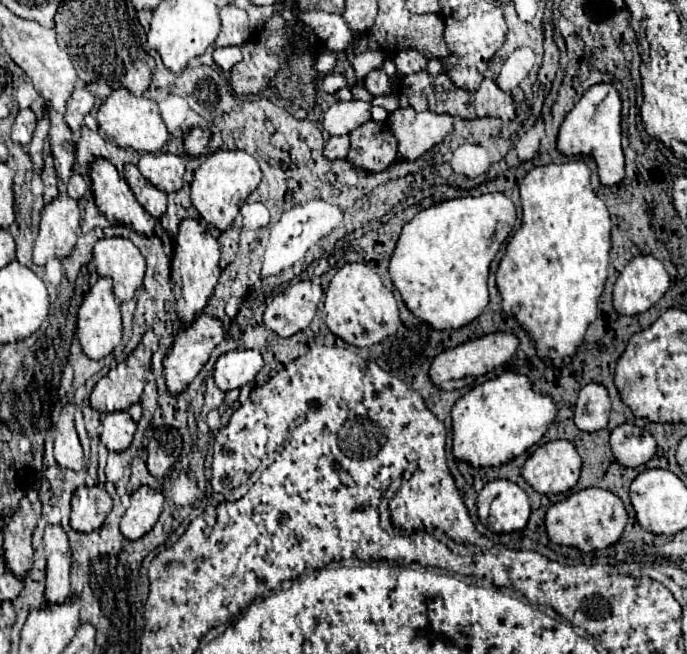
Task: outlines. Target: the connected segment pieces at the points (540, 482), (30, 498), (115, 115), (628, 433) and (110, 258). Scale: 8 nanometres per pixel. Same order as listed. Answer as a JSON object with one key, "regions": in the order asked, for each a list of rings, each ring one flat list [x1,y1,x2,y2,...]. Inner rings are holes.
{"regions":[[[549,441,525,461,521,477,537,493,565,493,577,483,581,465,573,443]],[[29,491,21,501,19,509,13,513,5,533,5,563,7,569,17,577,23,579,27,571,31,571,33,563,33,547,31,547,31,533,35,523,41,517,41,503,35,491]],[[119,87,115,89,99,107,97,113,97,121,99,121,99,129,105,133,105,137,119,145,119,147,131,147,139,153,153,153,157,149,161,149,167,139,169,139,169,131,159,115,157,103,147,99,147,97,137,97,133,95,129,89]],[[629,423,619,425,611,431,609,445,617,463,623,467,639,467,647,463,657,449,657,443,649,431]],[[125,237,99,239,95,243,93,261,99,275,113,279,113,293,119,301,129,301,143,283,145,259]]]}

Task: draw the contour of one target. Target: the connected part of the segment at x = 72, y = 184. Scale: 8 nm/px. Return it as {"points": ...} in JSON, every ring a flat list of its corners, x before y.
{"points":[[75,173,75,175,71,175,71,179,69,179,69,183,67,183,67,195,71,197,71,199,81,199,83,195,85,195,85,191,87,191,87,181,79,175,79,173]]}

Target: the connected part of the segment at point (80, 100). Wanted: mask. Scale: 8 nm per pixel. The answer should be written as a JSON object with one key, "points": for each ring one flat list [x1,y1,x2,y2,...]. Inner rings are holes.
{"points":[[75,89,73,95,67,101,67,111,65,111,65,121,71,131,79,131,83,125,83,117,91,111,95,103,95,95,89,89]]}

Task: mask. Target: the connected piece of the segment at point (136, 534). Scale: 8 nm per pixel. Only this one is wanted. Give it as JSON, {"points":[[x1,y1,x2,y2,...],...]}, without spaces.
{"points":[[147,485,139,487,133,495,131,495,131,505,127,507,123,519,121,519,121,533,125,539,139,539,143,537,147,531,151,531,151,527,155,525,157,517,163,511,163,493,159,489,151,489]]}

